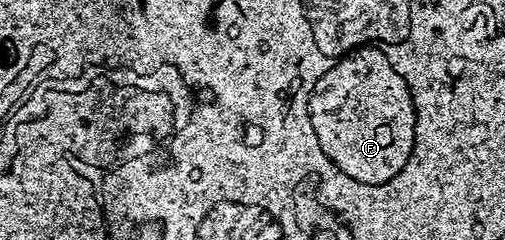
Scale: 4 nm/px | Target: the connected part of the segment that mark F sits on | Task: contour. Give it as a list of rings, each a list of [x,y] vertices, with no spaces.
[[[354,33],[354,41],[350,41],[350,45],[342,45],[338,53],[317,53],[316,57],[318,73],[311,72],[309,82],[330,88],[311,88],[304,97],[308,131],[316,143],[317,153],[326,157],[327,165],[346,181],[352,181],[353,185],[370,185],[374,189],[388,185],[390,181],[399,181],[408,161],[416,156],[414,113],[404,103],[404,95],[410,91],[410,81],[396,71],[398,65],[390,61],[390,53],[382,49],[382,41],[374,41],[374,37],[358,37],[358,33]]]

